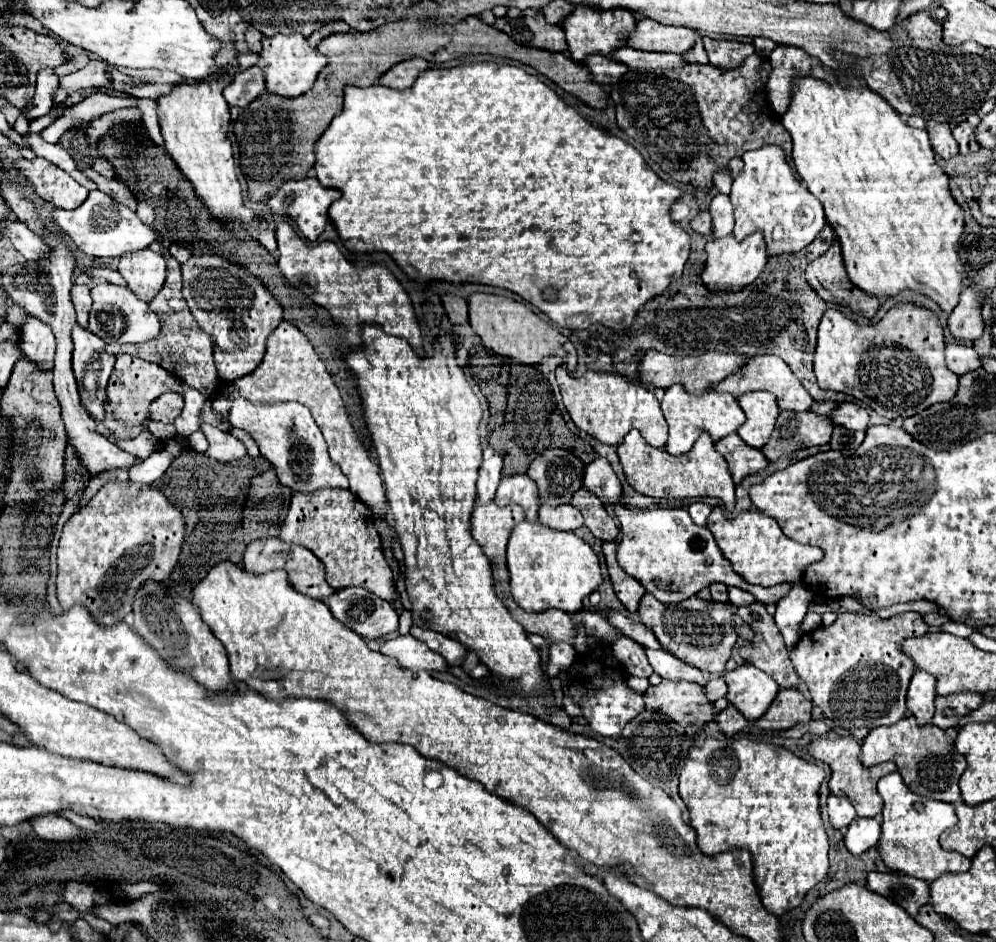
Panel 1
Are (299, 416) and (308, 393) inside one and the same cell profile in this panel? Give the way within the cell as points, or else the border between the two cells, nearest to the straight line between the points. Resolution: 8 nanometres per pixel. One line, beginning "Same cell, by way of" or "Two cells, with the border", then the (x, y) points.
Two cells, with the border (247, 401), (263, 404), (297, 401), (305, 405), (310, 410), (316, 425), (320, 428), (328, 444), (328, 451), (332, 460)

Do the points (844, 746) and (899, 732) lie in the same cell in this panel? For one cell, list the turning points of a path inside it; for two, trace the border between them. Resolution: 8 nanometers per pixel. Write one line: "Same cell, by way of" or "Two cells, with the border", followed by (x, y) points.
Two cells, with the border (861, 743), (859, 760), (864, 767), (870, 768), (880, 763), (894, 762), (897, 765), (897, 772)

